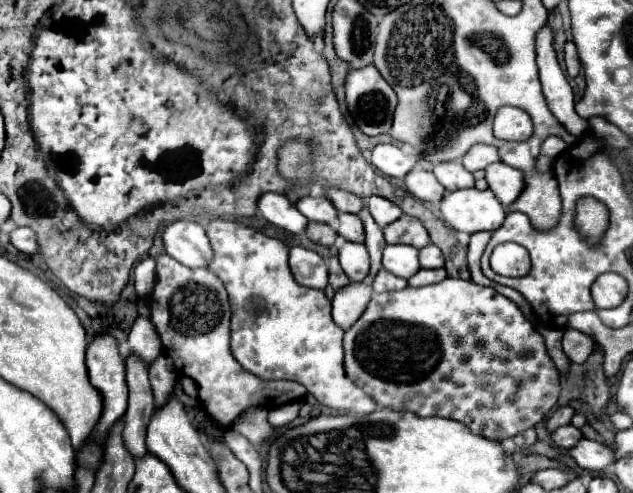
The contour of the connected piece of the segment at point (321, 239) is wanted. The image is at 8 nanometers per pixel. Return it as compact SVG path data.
M308 222L306 226L306 236L312 242L324 244L324 246L332 246L336 240L336 232L328 226L328 224L320 224L320 222Z

